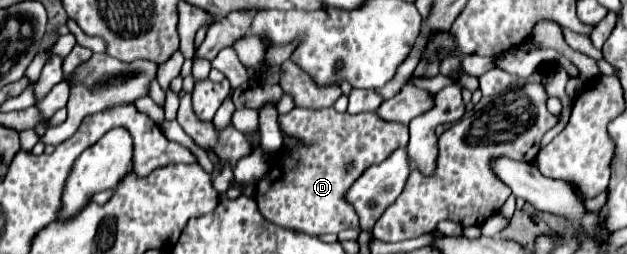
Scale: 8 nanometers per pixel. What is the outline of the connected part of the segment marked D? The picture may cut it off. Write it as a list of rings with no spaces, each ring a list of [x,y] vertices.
[[[292,108],[288,114],[278,116],[280,128],[290,134],[298,136],[308,142],[308,148],[298,148],[292,152],[280,154],[270,164],[270,172],[256,184],[256,200],[258,210],[266,220],[280,224],[284,228],[296,228],[300,232],[308,232],[312,236],[320,234],[338,234],[348,228],[358,228],[358,216],[350,204],[344,202],[344,192],[352,186],[352,182],[370,166],[384,162],[396,148],[406,148],[408,144],[408,128],[402,124],[392,124],[380,120],[374,112],[364,114],[340,114],[334,108],[322,110],[308,110],[308,108]]]

